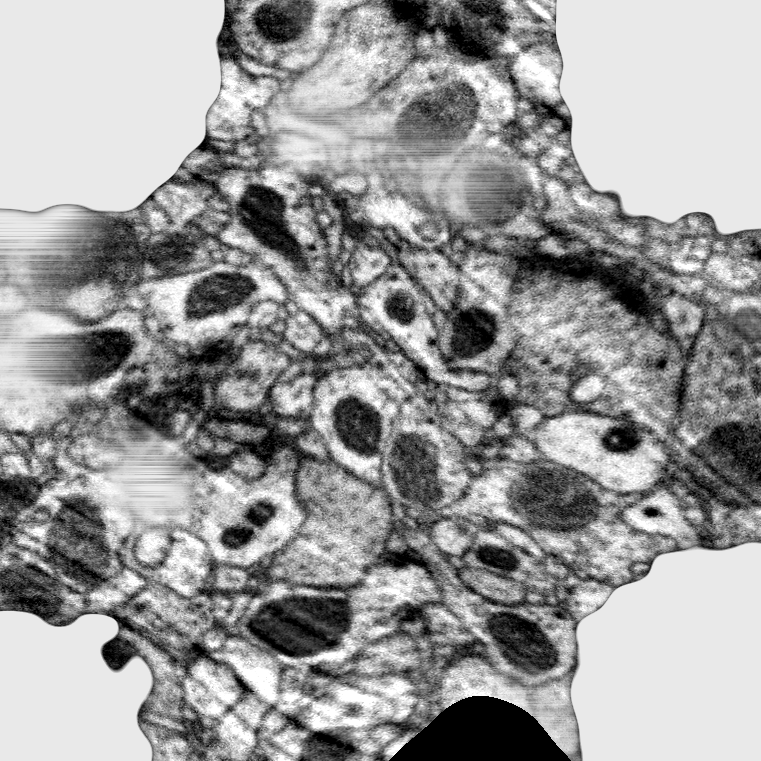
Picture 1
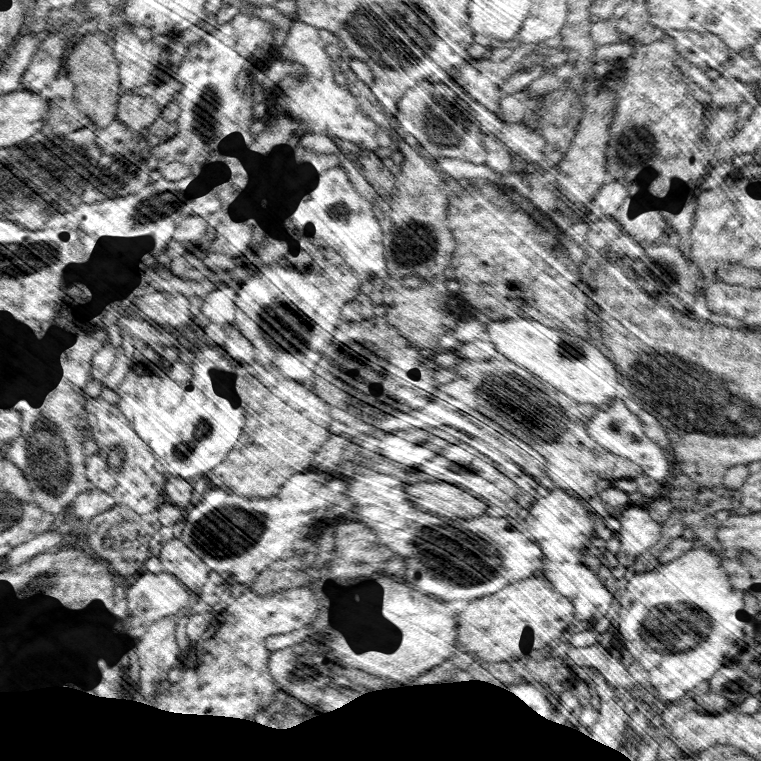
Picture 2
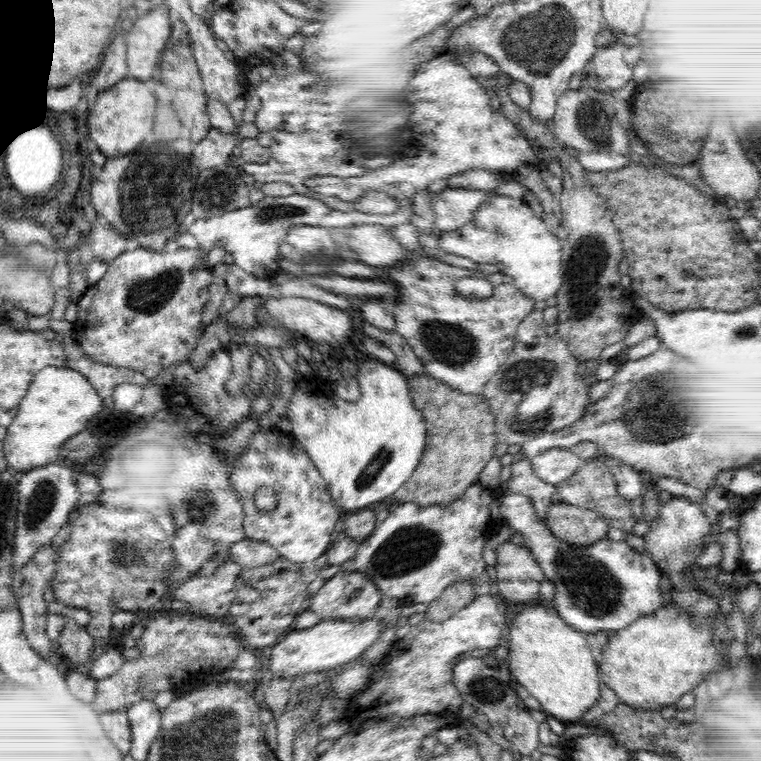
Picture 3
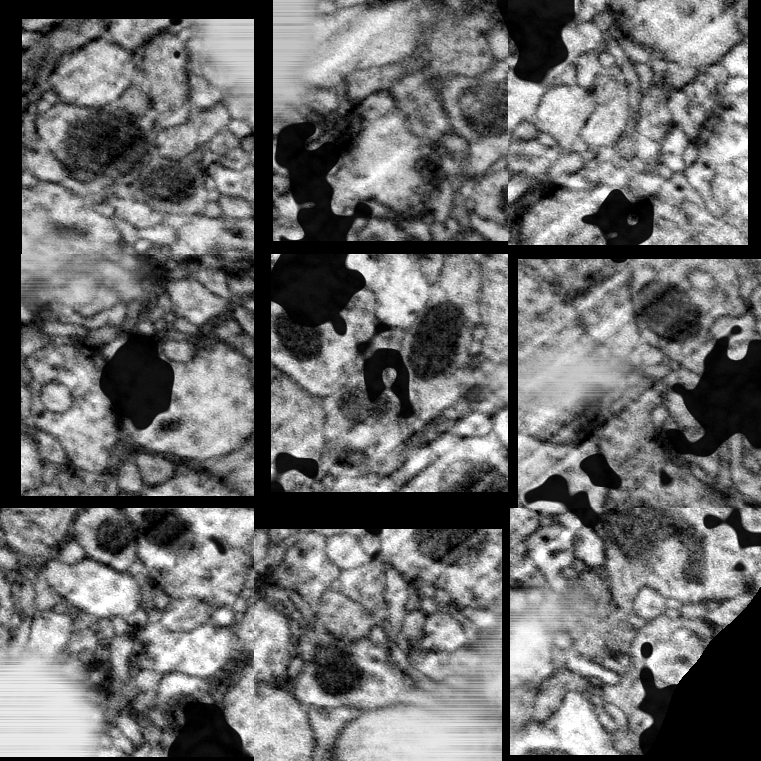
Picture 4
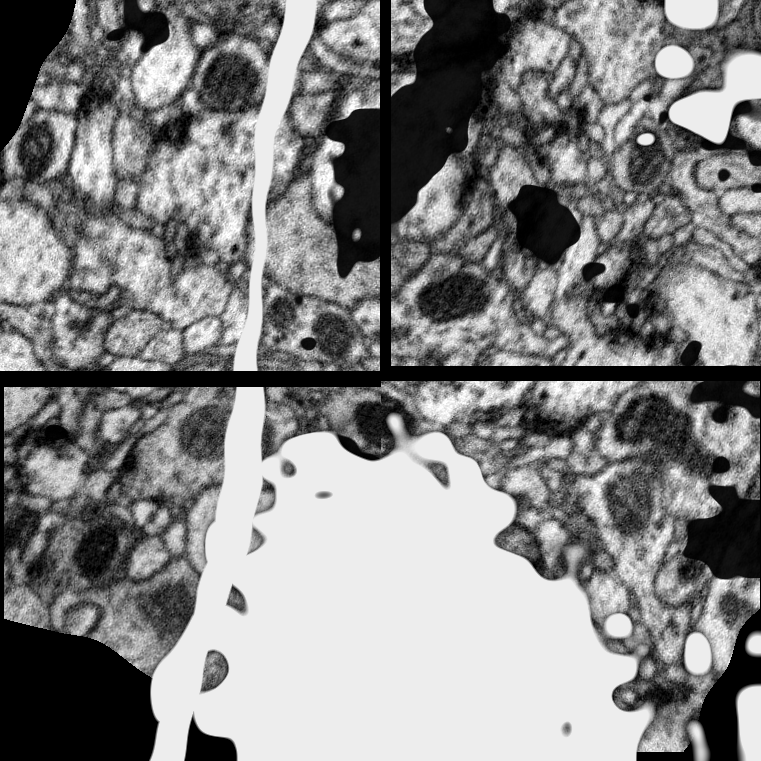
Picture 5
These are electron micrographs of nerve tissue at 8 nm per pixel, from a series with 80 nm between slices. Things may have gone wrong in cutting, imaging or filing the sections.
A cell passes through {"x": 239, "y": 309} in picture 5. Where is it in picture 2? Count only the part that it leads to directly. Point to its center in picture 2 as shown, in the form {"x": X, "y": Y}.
{"x": 538, "y": 426}

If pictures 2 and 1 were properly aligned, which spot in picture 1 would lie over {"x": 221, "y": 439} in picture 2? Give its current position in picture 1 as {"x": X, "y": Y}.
{"x": 289, "y": 525}

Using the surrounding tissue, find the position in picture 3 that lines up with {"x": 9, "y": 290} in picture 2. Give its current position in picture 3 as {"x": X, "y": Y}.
{"x": 158, "y": 328}

